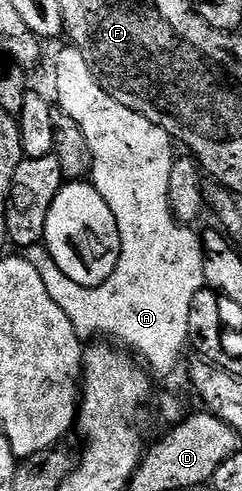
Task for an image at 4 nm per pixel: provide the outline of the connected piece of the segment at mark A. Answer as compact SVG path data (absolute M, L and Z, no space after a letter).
M65 46L56 56L56 100L59 111L74 118L74 122L82 126L86 142L90 142L92 155L90 176L94 181L94 187L112 208L114 218L120 221L120 257L118 266L114 266L114 274L110 274L106 282L93 288L83 288L78 286L78 282L70 282L70 278L61 276L47 247L37 246L27 249L26 259L30 266L34 266L34 270L38 270L50 298L54 298L58 306L62 306L66 318L70 318L70 326L74 326L80 337L107 338L135 353L157 377L168 376L175 370L176 363L179 362L180 355L188 344L190 305L194 302L194 294L198 294L206 287L204 245L201 237L198 232L196 236L195 227L176 221L168 201L174 141L162 126L150 122L142 114L110 98L110 94L102 90L99 79L90 70L86 58L82 58L79 50L71 46Z

